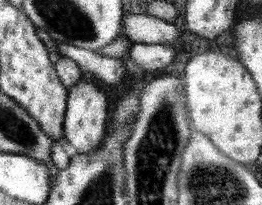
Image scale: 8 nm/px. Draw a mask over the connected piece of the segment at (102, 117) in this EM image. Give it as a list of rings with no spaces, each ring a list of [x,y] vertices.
[[[80,80],[67,91],[66,112],[62,124],[63,138],[72,144],[77,154],[88,154],[98,150],[107,136],[108,100],[102,85]]]

